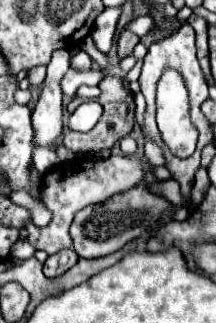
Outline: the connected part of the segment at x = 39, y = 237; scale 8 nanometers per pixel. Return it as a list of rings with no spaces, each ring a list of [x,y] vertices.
[[[109,156],[107,160],[95,158],[75,158],[71,162],[61,162],[49,174],[45,174],[41,184],[41,202],[53,212],[53,220],[45,228],[37,228],[33,222],[25,226],[27,242],[37,250],[45,250],[47,254],[55,254],[63,248],[71,248],[69,226],[73,222],[75,212],[89,204],[101,204],[107,198],[127,192],[143,180],[143,162],[135,156]]]

